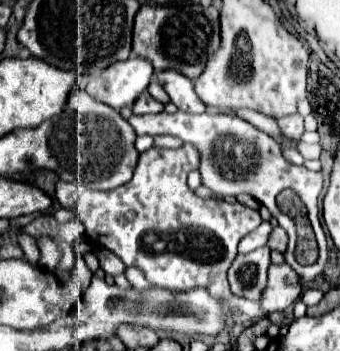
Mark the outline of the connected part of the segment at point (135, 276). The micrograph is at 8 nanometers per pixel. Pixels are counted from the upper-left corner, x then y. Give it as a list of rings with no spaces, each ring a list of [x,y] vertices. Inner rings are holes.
[[[125,267],[125,277],[127,277],[127,281],[129,281],[133,287],[137,287],[137,289],[149,287],[149,283],[147,283],[143,271],[137,269],[137,267]]]

